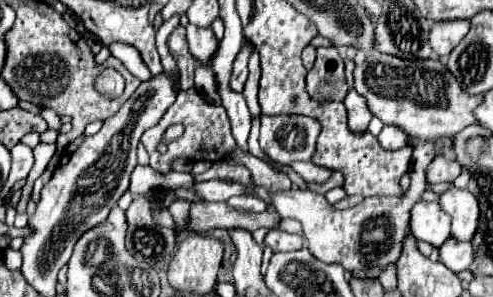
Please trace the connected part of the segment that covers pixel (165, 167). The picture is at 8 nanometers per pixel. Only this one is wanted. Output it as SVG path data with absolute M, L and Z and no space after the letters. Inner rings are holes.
M191 88L187 92L181 90L181 94L177 94L175 104L169 106L169 110L163 114L163 118L153 128L149 128L149 130L143 132L141 144L145 146L145 150L151 156L151 164L149 166L155 168L157 172L169 172L171 170L171 162L175 158L185 158L185 160L211 160L211 162L217 162L217 160L223 160L227 154L231 154L231 150L235 148L233 146L233 136L226 110L222 105L205 102L203 96L195 88ZM177 122L185 126L183 136L177 138L177 140L173 140L167 146L167 152L165 154L159 154L157 152L157 144L161 142L163 132L171 124L177 124Z

